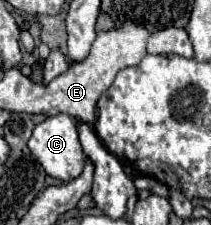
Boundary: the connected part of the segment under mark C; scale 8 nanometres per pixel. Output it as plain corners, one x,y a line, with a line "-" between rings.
69,114
49,116
41,124
37,124
33,130
33,136
29,140
29,150
37,158
37,162
43,166
43,170
61,182
69,182
69,180
77,178
87,162
85,152
81,150
81,144
77,138
75,118

